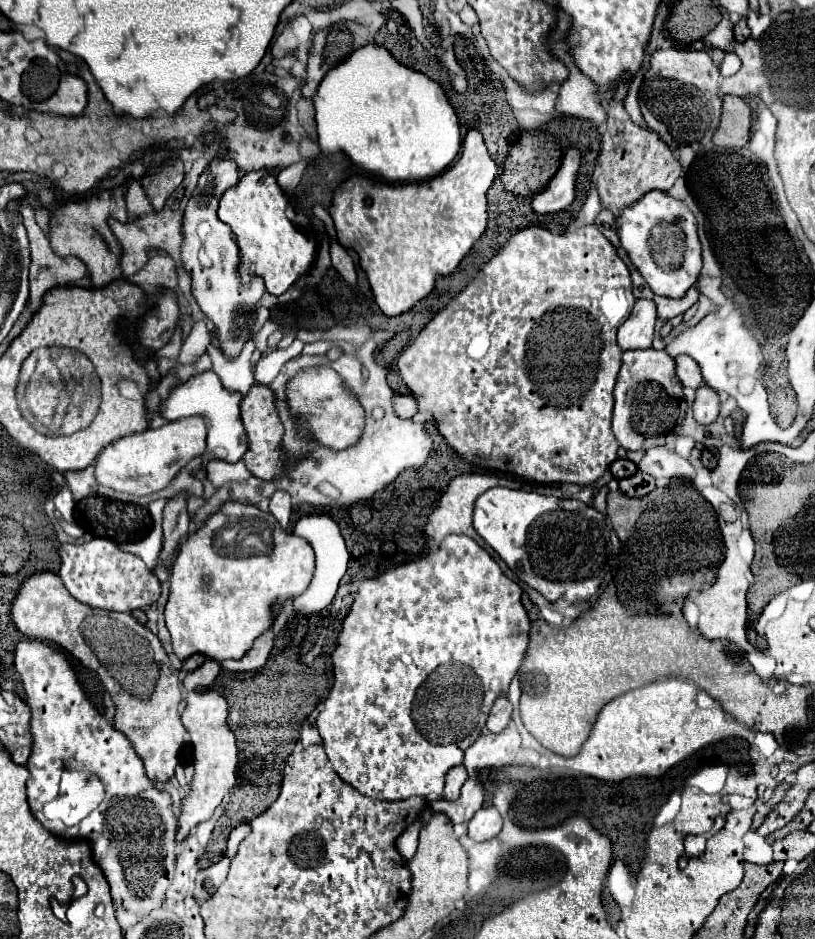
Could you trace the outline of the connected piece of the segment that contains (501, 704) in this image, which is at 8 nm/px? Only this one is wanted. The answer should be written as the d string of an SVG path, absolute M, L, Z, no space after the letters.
M500 696L500 698L494 702L492 710L490 710L486 728L488 728L490 732L502 732L502 730L508 726L510 718L512 718L512 704L510 704L510 700L508 700L506 696Z

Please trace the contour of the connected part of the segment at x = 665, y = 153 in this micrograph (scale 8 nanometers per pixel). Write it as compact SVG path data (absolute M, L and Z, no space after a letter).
M616 98L608 102L608 120L606 132L601 139L600 156L598 156L596 187L600 192L602 204L614 204L618 210L636 202L650 190L668 190L682 176L680 162L674 158L672 150L650 130L636 126L626 110L624 104Z

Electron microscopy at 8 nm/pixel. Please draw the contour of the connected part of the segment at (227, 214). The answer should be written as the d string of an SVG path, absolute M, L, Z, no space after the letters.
M266 170L244 174L234 188L224 192L218 218L226 222L236 236L240 248L238 274L244 278L244 282L250 282L252 276L260 276L266 290L272 296L280 296L316 264L318 246L310 242L306 230L286 218L284 212L288 201L282 188L278 184L274 186L274 182L276 176L268 174Z

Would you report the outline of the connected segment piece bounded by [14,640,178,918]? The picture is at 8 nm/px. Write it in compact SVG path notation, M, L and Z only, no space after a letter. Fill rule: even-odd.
M24 640L16 646L16 656L14 656L14 668L22 678L24 692L26 692L26 704L32 710L32 736L34 736L34 746L32 754L28 760L28 770L32 774L28 782L28 802L32 808L32 814L54 834L62 838L84 838L90 842L94 850L94 860L102 868L108 884L112 898L116 906L122 906L130 910L132 914L146 916L152 910L158 910L164 902L164 894L174 878L174 848L176 848L176 816L172 812L172 800L166 792L160 792L146 776L142 760L136 756L130 740L116 732L110 722L106 722L96 708L86 700L68 660L62 656L60 650L50 648L42 640ZM66 768L76 768L82 772L90 772L98 778L98 786L102 786L102 794L98 796L98 786L96 786L96 806L94 810L76 826L66 826L60 820L52 822L44 816L44 804L54 800L60 792L60 782L62 782L62 770Z

